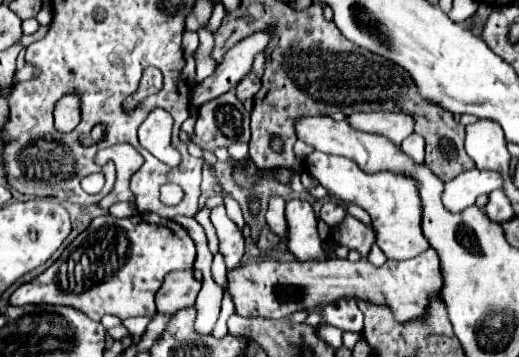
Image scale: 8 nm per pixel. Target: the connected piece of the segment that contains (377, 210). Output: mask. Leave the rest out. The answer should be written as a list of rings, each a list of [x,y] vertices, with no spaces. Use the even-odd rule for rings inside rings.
[[[314,151],[306,157],[306,169],[320,181],[330,197],[340,201],[342,205],[358,205],[372,217],[376,243],[388,259],[410,259],[430,247],[420,229],[422,207],[418,199],[418,185],[412,179],[402,179],[386,173],[366,175],[358,169],[356,163],[352,163],[352,159],[326,155],[320,151]]]

